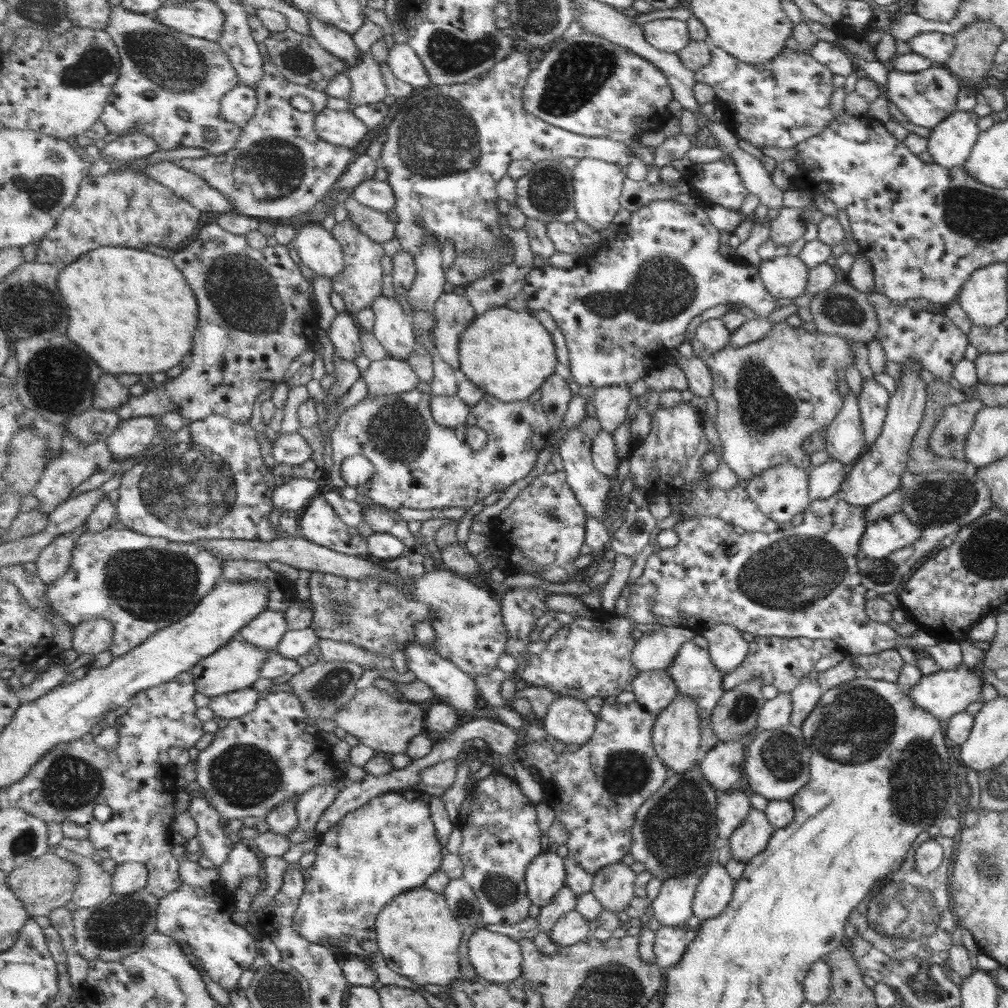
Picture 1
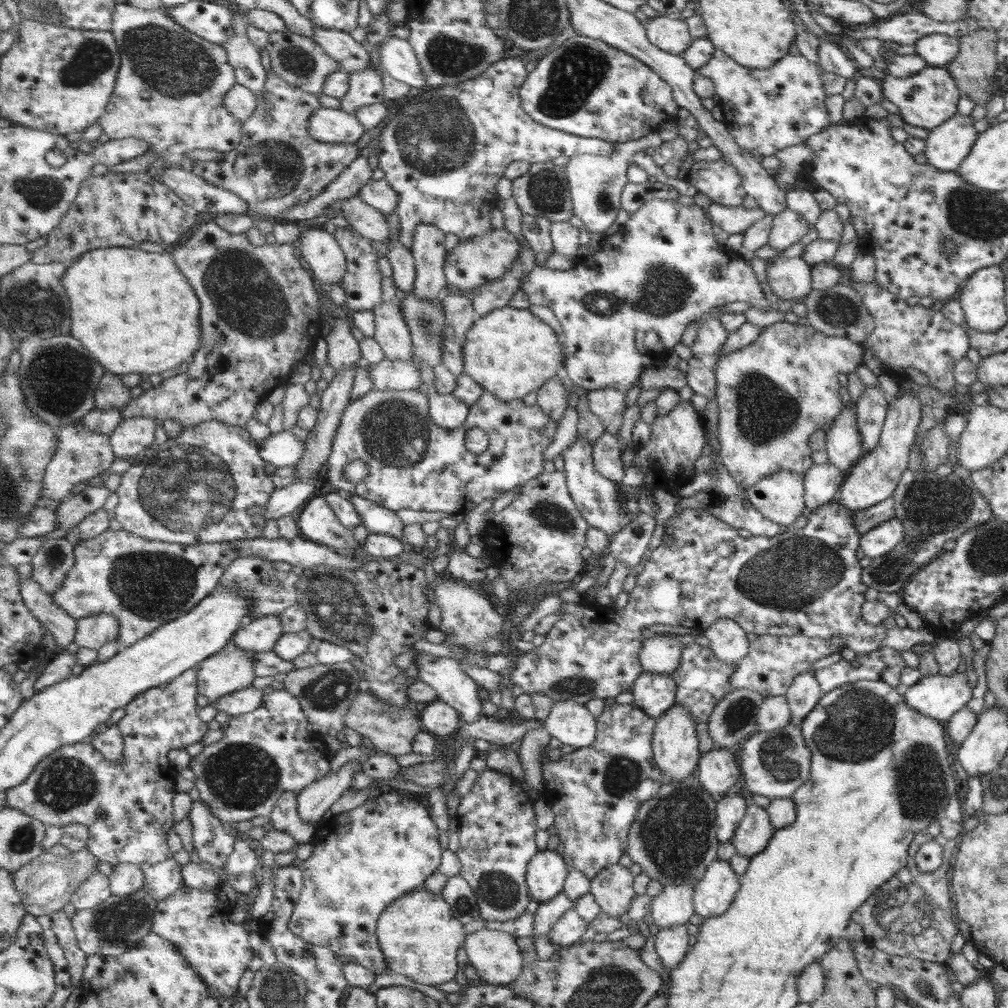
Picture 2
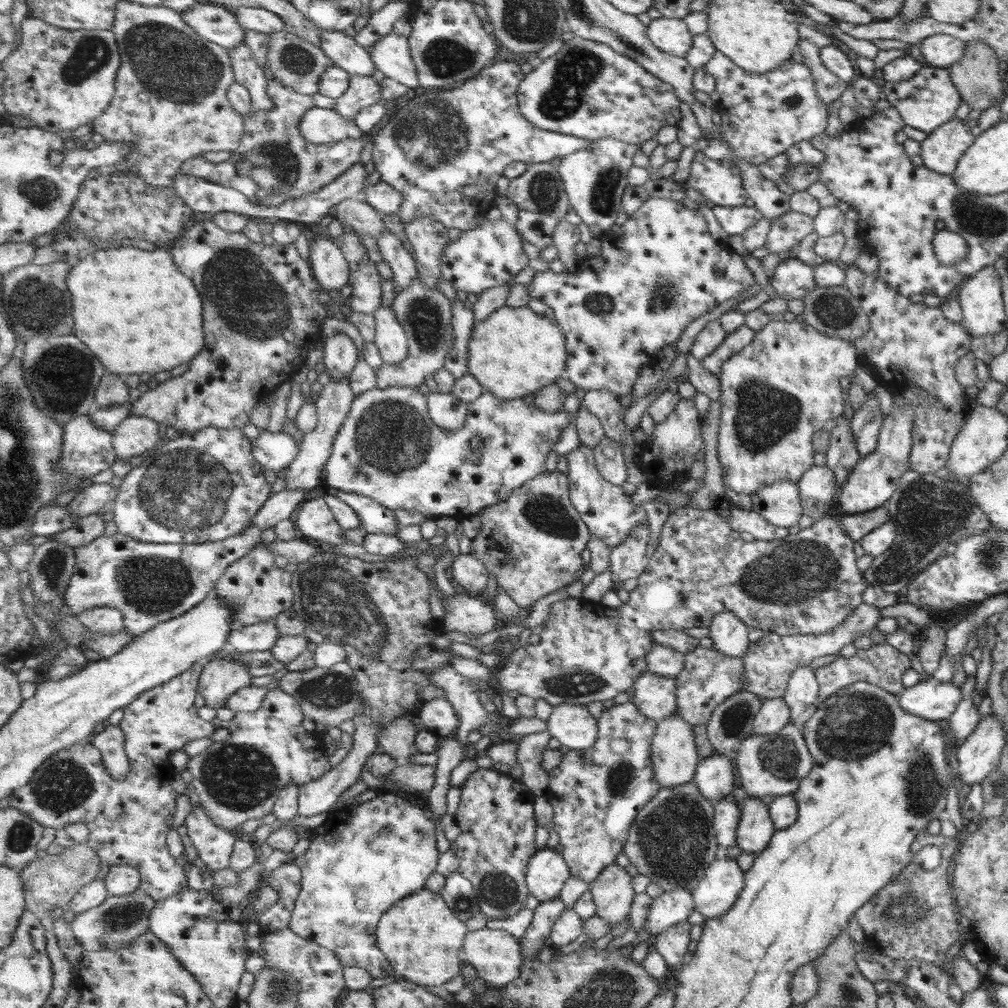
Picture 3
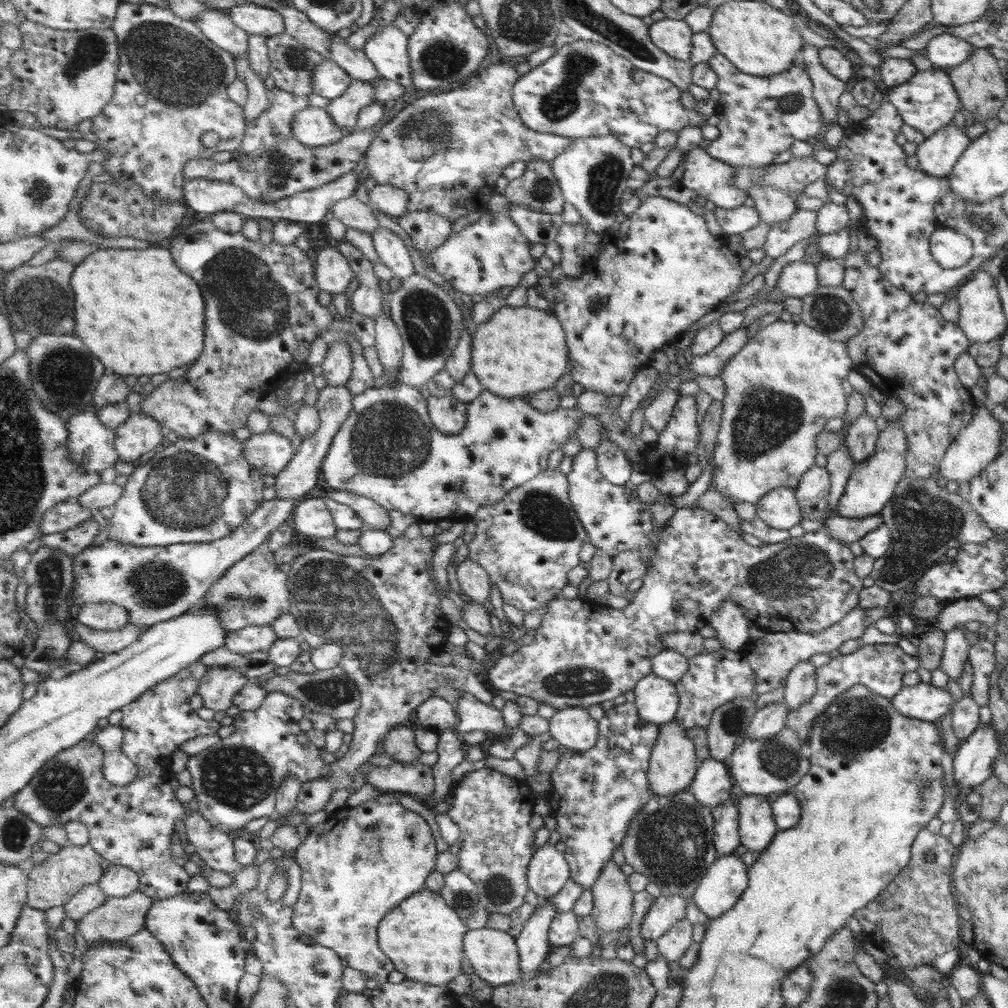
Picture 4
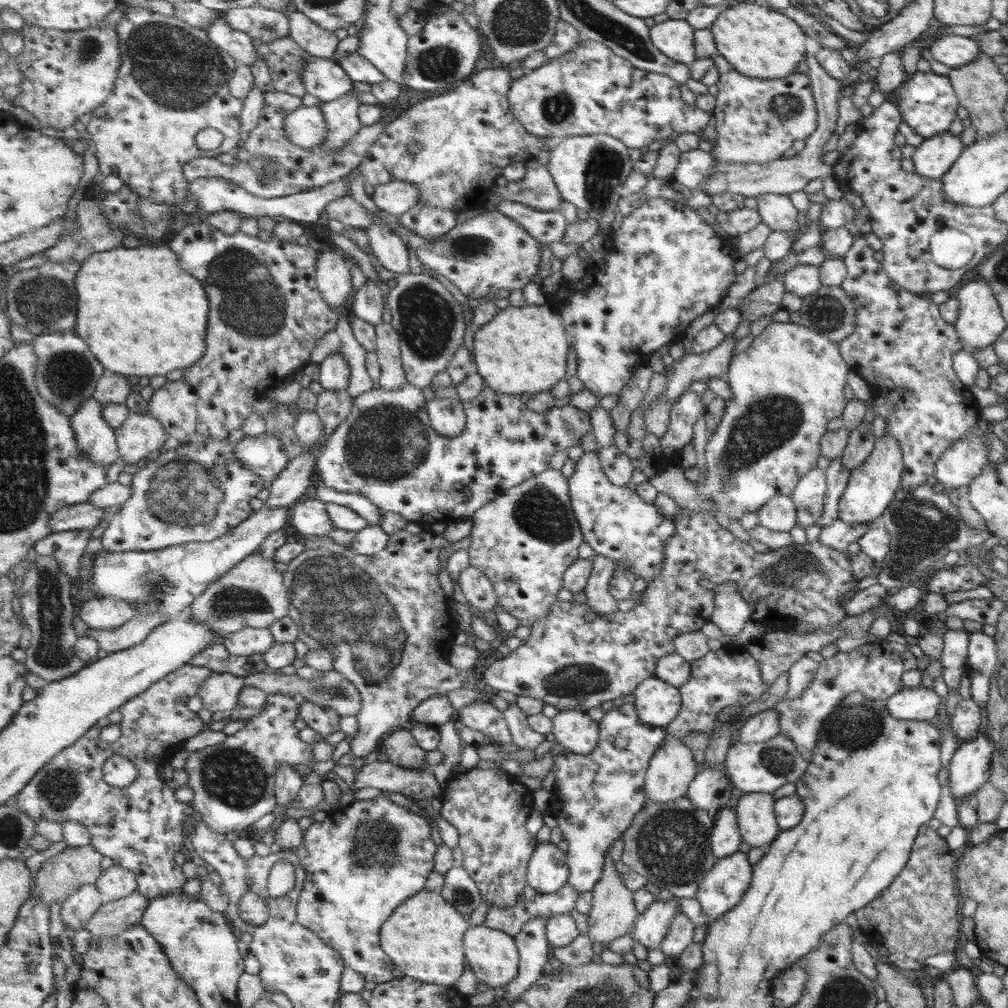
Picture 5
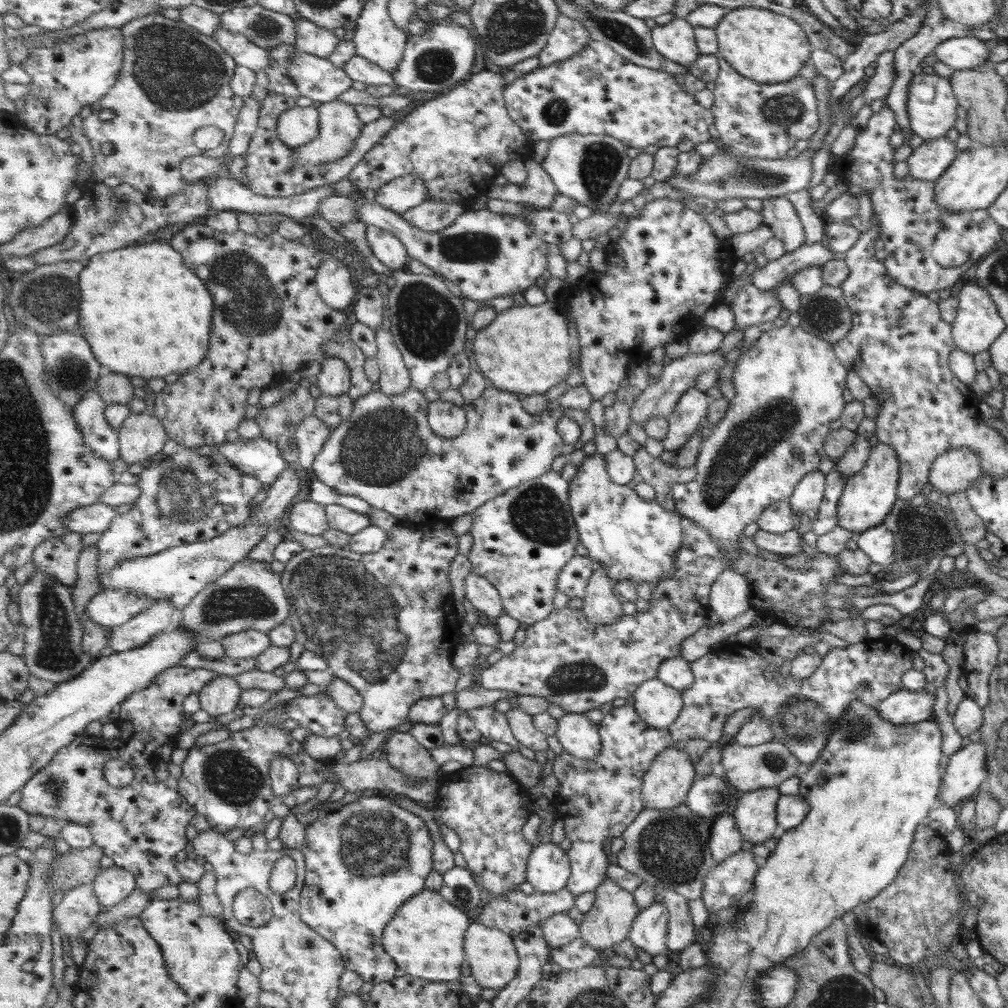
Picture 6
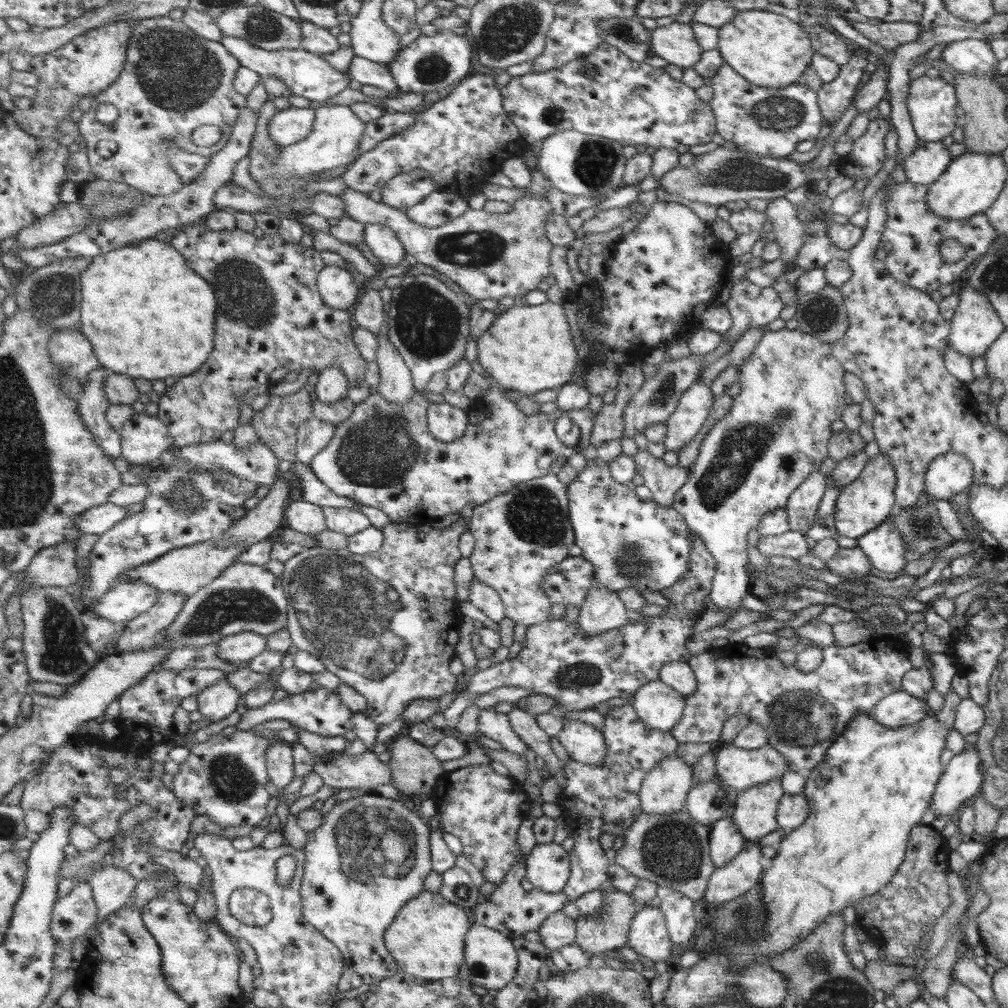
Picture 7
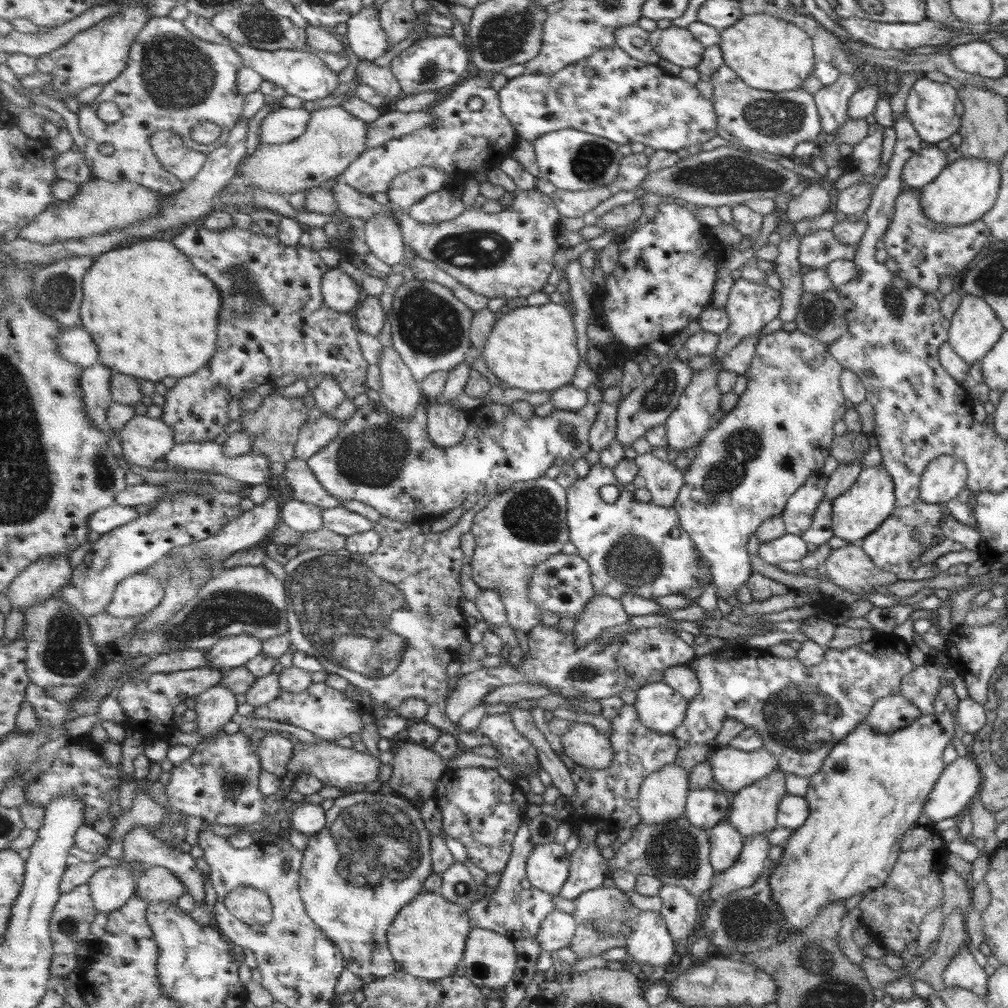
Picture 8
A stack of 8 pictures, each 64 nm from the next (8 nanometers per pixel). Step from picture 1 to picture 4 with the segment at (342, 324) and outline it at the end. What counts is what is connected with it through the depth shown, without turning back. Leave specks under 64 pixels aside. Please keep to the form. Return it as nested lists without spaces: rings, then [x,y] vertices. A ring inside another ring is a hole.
[[[333,342],[321,364],[326,384],[329,386],[345,386],[351,380],[353,360],[347,342]]]

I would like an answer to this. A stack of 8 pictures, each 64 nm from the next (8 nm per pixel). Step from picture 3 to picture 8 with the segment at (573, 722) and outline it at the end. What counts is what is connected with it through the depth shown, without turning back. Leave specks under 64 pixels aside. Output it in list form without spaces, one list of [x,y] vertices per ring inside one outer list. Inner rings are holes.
[[[573,723],[561,740],[565,755],[576,764],[581,764],[589,770],[603,770],[613,766],[615,749],[613,749],[610,736],[599,732],[591,724]]]

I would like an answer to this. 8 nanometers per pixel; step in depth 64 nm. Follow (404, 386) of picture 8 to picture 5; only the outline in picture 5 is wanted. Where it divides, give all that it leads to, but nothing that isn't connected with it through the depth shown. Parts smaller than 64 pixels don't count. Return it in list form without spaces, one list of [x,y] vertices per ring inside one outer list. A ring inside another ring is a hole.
[[[391,323],[376,327],[378,361],[381,366],[379,385],[385,390],[399,390],[409,383],[402,359],[400,336]]]

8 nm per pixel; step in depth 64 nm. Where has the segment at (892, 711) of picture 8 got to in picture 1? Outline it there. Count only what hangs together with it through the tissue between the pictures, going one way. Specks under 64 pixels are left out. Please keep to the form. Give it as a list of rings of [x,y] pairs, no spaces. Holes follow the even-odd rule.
[[[962,663],[953,670],[937,670],[933,674],[921,675],[917,684],[905,690],[905,693],[917,708],[929,712],[937,720],[947,720],[964,711],[970,702],[981,698],[981,686],[981,678],[975,675],[975,670]]]

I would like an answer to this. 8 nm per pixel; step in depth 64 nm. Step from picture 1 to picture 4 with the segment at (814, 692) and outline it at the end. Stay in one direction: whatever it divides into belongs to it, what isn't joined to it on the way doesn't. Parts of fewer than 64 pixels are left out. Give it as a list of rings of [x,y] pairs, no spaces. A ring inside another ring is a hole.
[[[799,661],[786,674],[783,688],[782,705],[795,709],[803,701],[807,701],[815,691],[815,667],[809,661]]]

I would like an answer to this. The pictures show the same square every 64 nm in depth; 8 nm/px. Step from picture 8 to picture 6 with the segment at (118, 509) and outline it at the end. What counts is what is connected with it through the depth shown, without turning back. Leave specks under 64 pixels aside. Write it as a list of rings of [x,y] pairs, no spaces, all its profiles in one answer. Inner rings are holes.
[[[98,503],[74,510],[64,519],[64,526],[83,536],[89,536],[91,533],[101,535],[110,530],[114,519],[119,516],[117,508]]]

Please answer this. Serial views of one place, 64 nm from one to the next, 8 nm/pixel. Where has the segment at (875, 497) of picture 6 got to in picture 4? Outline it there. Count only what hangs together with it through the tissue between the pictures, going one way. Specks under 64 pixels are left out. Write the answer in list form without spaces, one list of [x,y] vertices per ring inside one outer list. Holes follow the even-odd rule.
[[[898,419],[887,421],[887,426],[878,432],[873,453],[865,461],[854,464],[842,496],[839,498],[835,515],[848,520],[877,515],[893,496],[895,488],[902,480],[906,469],[904,462],[906,446],[901,422]]]

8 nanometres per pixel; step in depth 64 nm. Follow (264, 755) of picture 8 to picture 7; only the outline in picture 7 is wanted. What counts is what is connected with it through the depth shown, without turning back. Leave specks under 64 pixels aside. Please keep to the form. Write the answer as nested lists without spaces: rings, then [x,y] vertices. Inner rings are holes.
[[[287,742],[271,743],[267,747],[268,772],[271,782],[277,790],[291,784],[295,778],[293,764],[293,745]]]

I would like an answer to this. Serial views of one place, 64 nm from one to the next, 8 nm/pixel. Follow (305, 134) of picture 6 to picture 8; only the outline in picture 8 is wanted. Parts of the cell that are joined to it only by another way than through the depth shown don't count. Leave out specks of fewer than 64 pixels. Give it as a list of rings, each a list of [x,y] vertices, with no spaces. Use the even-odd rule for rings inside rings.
[[[281,108],[271,111],[260,124],[260,142],[285,144],[303,136],[307,131],[310,114],[303,108]]]

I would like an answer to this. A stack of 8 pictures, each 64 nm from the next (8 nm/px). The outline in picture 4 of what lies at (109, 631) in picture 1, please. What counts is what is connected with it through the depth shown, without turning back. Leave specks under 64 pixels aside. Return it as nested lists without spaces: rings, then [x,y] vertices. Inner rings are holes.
[[[84,604],[75,613],[77,621],[97,630],[123,629],[132,616],[119,604]]]

